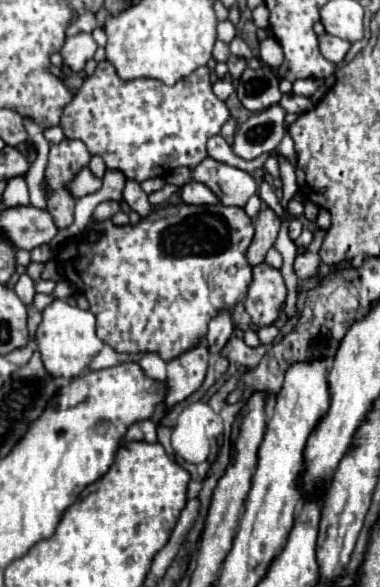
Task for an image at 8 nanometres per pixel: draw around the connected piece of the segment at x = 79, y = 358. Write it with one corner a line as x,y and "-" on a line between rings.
54,299
42,311
42,323
38,327
36,341
38,341
38,351
42,355
42,363
52,377
72,379
86,369
88,361
104,347
94,327
96,327
96,317
90,311
72,307
64,299

